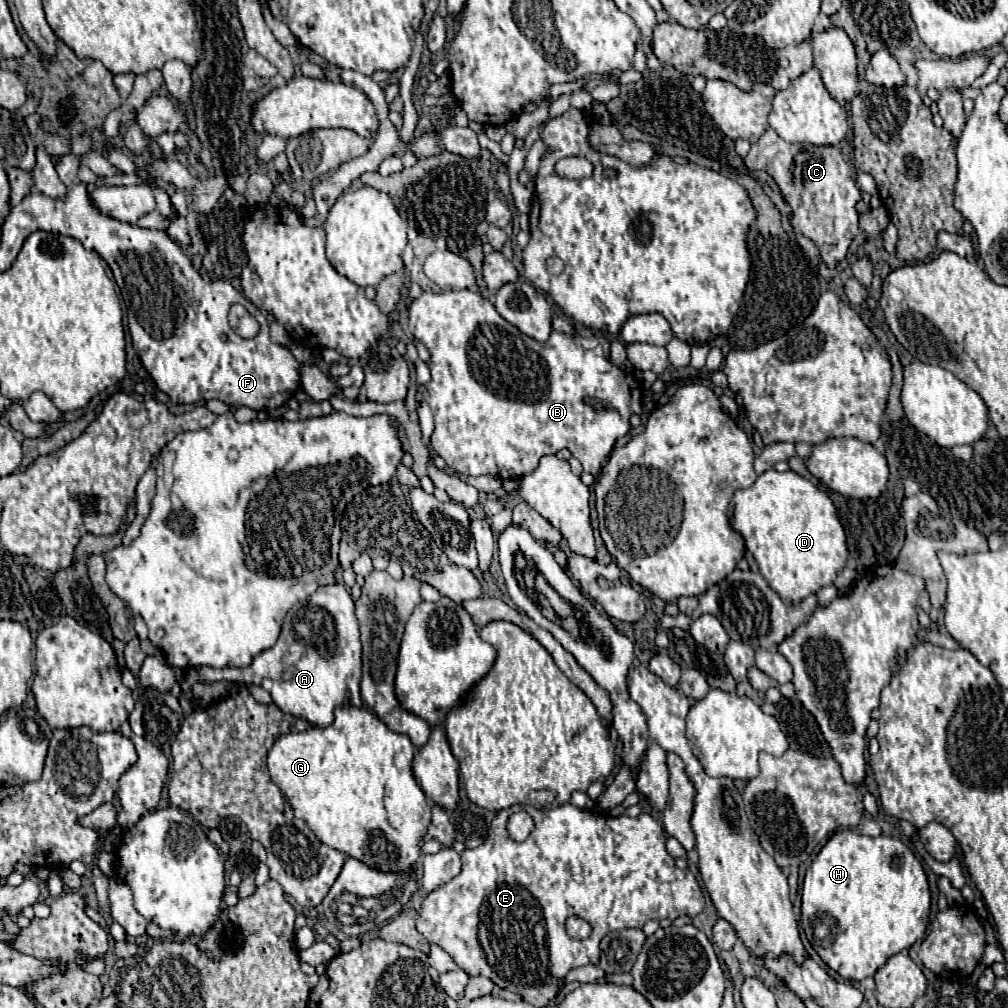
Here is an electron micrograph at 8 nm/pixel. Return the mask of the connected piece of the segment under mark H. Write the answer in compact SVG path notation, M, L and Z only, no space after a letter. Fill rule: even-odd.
M851 830L835 832L821 848L805 874L801 900L801 924L807 940L831 970L851 982L861 982L863 978L873 976L887 958L907 950L915 940L925 938L931 908L927 876L909 846L897 838L869 838Z

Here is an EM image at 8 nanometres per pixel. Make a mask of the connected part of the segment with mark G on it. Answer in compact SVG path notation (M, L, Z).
M341 706L335 710L335 722L327 728L311 726L305 732L279 736L267 752L267 766L271 780L281 788L295 816L305 820L323 844L371 868L403 872L419 868L419 842L431 820L431 806L411 772L413 754L415 746L409 736L389 730L369 708Z

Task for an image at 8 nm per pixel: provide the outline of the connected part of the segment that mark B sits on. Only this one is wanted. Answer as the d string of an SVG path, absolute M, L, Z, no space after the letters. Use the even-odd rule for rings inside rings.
M459 290L459 292L439 292L439 294L433 294L433 292L423 292L417 300L413 300L409 304L409 332L429 350L431 354L431 382L423 386L423 396L427 400L427 404L431 406L433 414L435 414L435 430L433 430L433 436L431 436L431 448L435 450L435 454L439 454L447 466L463 472L463 474L469 474L469 476L481 476L481 474L491 474L491 476L497 476L501 480L507 480L507 478L521 478L525 474L531 474L535 468L537 468L537 462L547 456L547 454L555 454L559 452L561 448L567 448L581 464L583 464L583 470L593 474L593 476L599 476L601 468L605 466L613 446L615 446L615 440L625 436L631 428L629 424L629 418L633 414L641 414L641 390L639 386L635 384L637 380L623 372L621 368L617 368L611 360L609 360L609 340L607 338L599 338L599 336L593 336L591 338L591 344L585 344L585 340L581 338L575 338L575 336L569 336L569 334L561 334L561 332L551 332L549 340L547 342L537 342L535 338L529 338L527 334L523 334L519 328L515 328L513 324L509 324L507 320L503 320L495 306L483 298L479 292L471 292L471 290ZM587 398L593 398L593 400L599 400L605 408L603 410L595 410Z

